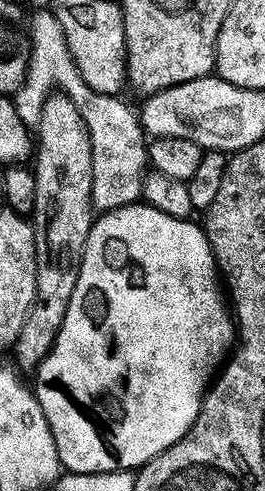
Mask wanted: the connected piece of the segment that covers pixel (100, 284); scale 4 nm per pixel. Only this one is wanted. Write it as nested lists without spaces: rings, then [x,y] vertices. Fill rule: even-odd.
[[[145,201],[130,203],[126,207],[116,208],[115,211],[99,214],[90,226],[80,265],[80,277],[76,277],[76,289],[72,289],[72,301],[68,301],[68,313],[64,313],[50,352],[42,358],[41,365],[36,368],[35,375],[38,376],[35,377],[34,383],[32,379],[34,396],[38,398],[40,409],[52,429],[58,459],[63,468],[75,475],[99,475],[109,471],[133,472],[176,441],[180,441],[180,437],[184,437],[184,433],[188,433],[188,429],[196,421],[202,399],[217,368],[223,364],[233,348],[235,339],[236,323],[222,288],[220,272],[210,242],[199,224],[197,226],[193,220],[162,213],[160,209],[148,206]]]

